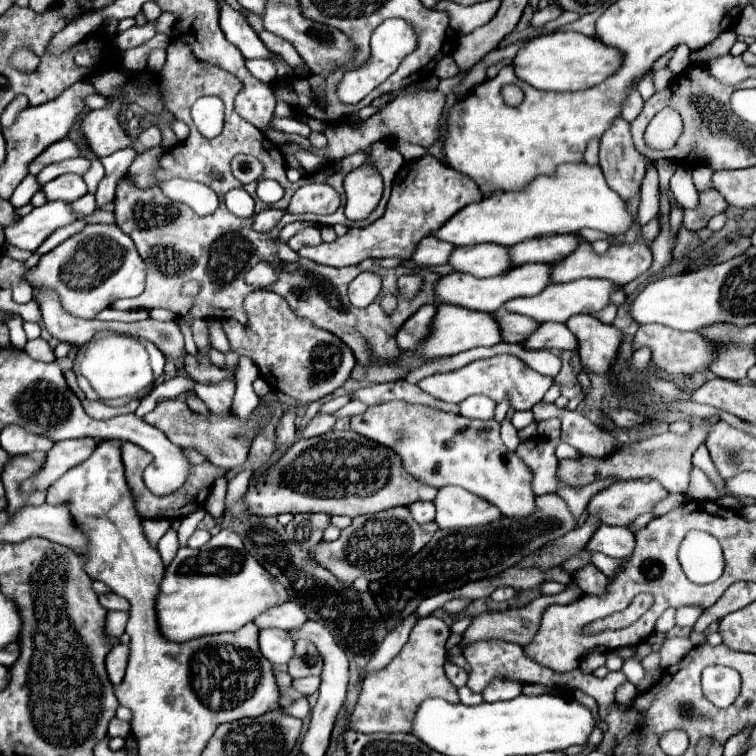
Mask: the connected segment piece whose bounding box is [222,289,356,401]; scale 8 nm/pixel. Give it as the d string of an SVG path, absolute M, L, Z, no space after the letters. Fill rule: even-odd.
M258 289L246 297L244 307L248 313L246 327L232 319L224 319L222 327L228 335L232 351L254 359L260 369L260 377L266 379L272 389L298 401L316 401L342 387L350 377L356 359L348 345L344 345L336 335L296 317L280 295L268 289Z

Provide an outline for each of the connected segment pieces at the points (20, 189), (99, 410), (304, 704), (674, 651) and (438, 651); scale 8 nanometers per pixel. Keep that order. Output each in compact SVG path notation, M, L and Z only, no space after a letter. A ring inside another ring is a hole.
M28 175L28 177L16 187L14 195L10 197L10 203L12 203L14 207L22 207L22 205L30 203L32 195L34 195L36 191L40 191L40 187L42 187L42 185L36 181L36 177L34 177L34 175Z
M88 399L82 401L84 411L86 411L90 417L94 417L94 419L110 419L110 417L114 417L114 415L122 415L122 413L128 413L128 411L136 411L138 405L140 405L140 399L134 399L134 401L130 401L130 403L124 405L124 407L110 407L110 405L104 405L104 403L100 403L100 401L88 401Z
M306 697L294 701L288 707L281 707L282 711L299 719L304 719L311 711L310 704Z
M666 641L664 647L658 651L660 655L660 667L666 669L670 665L674 665L676 661L680 661L694 645L690 641Z
M422 617L410 633L404 649L380 669L380 673L368 673L362 685L360 699L350 719L350 727L360 733L408 733L412 725L412 717L420 703L428 697L442 697L448 703L458 703L456 687L448 681L444 673L444 643L450 637L450 627L438 617Z

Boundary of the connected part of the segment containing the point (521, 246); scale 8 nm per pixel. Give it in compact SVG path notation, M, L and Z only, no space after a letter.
M550 235L550 237L536 237L522 243L516 243L510 247L510 261L514 267L524 263L552 263L560 261L560 257L566 257L580 245L580 241L586 241L580 235Z

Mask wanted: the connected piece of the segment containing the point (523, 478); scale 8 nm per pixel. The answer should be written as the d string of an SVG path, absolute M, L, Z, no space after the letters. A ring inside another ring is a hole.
M390 401L368 407L362 415L354 415L350 429L394 449L402 457L404 467L432 487L440 489L446 485L458 485L484 497L496 505L502 515L512 519L524 519L536 511L532 469L528 469L514 451L504 447L500 439L500 423L494 419L468 419L424 405Z

